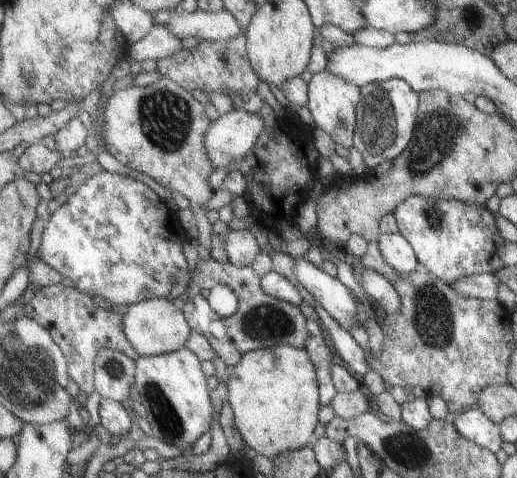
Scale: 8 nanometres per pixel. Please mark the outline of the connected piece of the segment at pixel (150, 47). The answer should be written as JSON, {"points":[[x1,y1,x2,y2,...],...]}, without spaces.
{"points":[[156,24,154,31,132,45,130,59,134,61,148,61,148,59,164,59,176,55,186,49,183,39,172,35,170,29]]}

